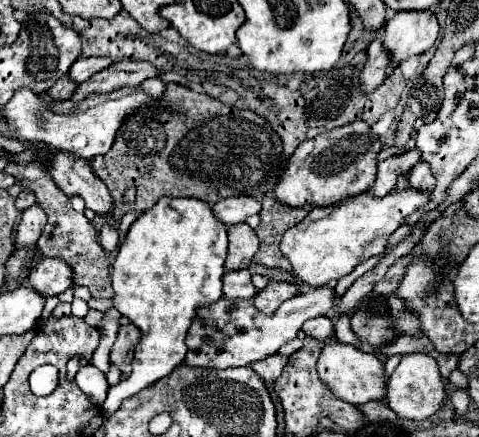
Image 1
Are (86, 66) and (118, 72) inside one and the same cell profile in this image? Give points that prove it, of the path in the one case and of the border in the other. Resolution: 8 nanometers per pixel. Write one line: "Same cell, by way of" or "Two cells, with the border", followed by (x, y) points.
Two cells, with the border (78, 86), (93, 75), (99, 74), (103, 69), (112, 65), (112, 63)

